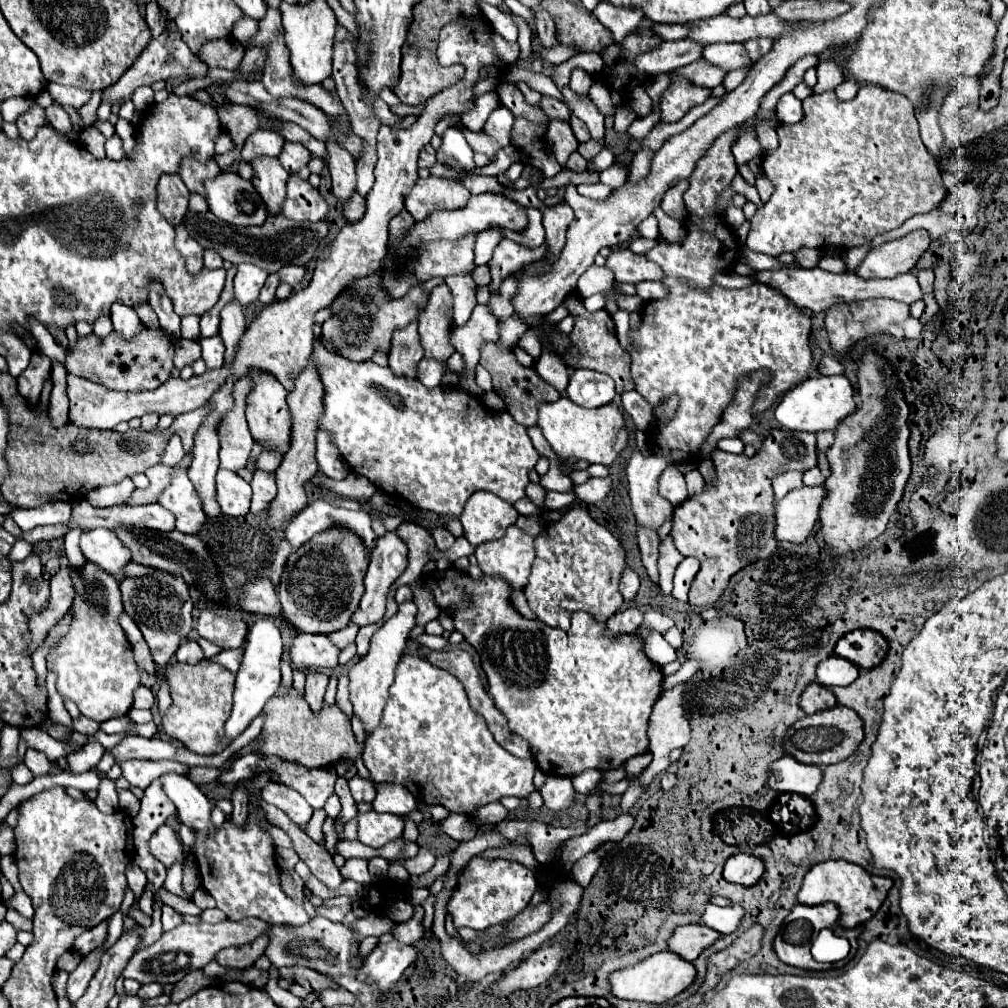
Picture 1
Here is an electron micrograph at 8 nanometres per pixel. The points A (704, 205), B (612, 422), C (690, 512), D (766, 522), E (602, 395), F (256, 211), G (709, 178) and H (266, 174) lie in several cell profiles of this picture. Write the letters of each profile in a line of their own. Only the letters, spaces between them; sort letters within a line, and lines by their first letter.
A G
B
C D
E
F
H

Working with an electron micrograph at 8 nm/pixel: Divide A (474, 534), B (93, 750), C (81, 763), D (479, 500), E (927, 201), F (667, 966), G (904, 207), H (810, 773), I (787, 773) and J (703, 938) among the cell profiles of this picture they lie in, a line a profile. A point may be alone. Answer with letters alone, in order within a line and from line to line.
A D
B C
E G
F
H I
J

